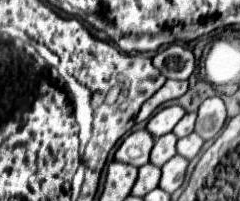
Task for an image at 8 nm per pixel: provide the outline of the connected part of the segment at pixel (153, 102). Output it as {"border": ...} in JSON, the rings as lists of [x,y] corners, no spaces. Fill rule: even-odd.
{"border":[[[166,80],[166,84],[164,84],[158,92],[154,92],[154,94],[152,94],[144,104],[142,104],[142,108],[140,108],[140,112],[138,112],[136,120],[134,120],[134,122],[136,122],[136,126],[142,126],[142,124],[152,116],[152,112],[154,112],[160,104],[180,98],[186,90],[188,90],[188,82]]]}

